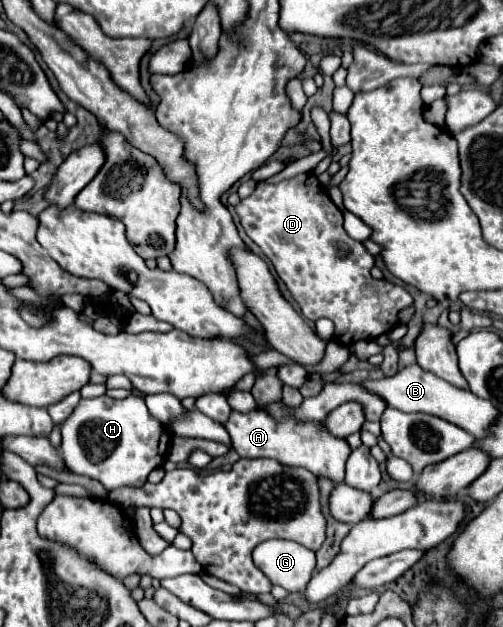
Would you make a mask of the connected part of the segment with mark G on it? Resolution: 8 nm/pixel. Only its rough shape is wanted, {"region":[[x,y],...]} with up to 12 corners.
{"region":[[266,540],[254,564],[290,592],[302,590],[316,556],[292,540]]}

